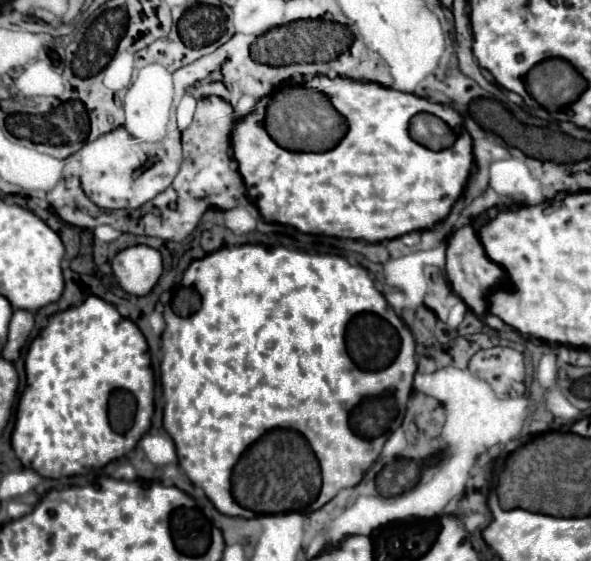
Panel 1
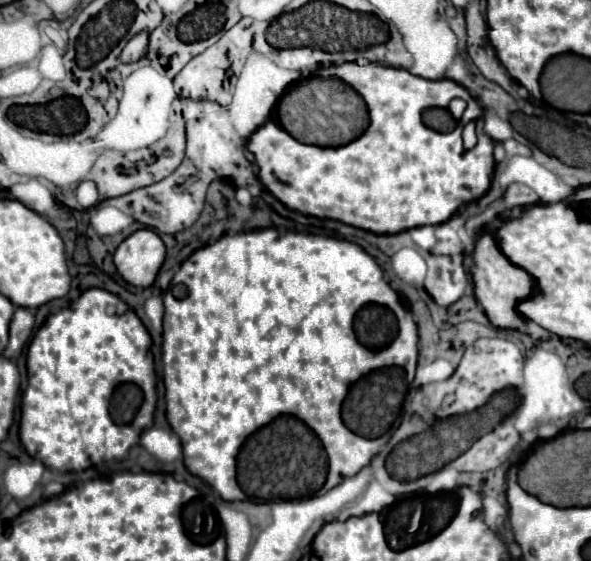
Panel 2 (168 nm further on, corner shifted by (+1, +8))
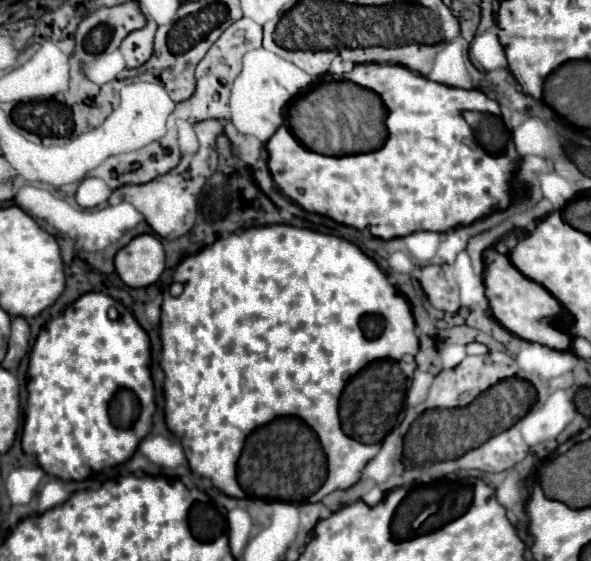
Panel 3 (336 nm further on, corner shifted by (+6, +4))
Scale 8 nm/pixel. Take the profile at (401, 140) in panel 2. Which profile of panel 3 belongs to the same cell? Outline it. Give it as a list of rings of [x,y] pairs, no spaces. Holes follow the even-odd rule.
[[[354,65],[354,69],[344,75],[344,79],[366,87],[380,95],[388,115],[386,129],[388,137],[384,147],[344,157],[324,157],[312,153],[302,147],[301,142],[292,137],[288,123],[278,127],[278,131],[266,143],[266,151],[270,155],[268,169],[276,187],[298,203],[302,209],[310,213],[318,213],[334,219],[336,223],[368,229],[378,239],[390,241],[396,237],[404,237],[414,231],[446,231],[458,225],[470,225],[480,217],[486,217],[492,209],[506,209],[510,203],[508,197],[508,181],[512,181],[512,169],[518,165],[518,153],[510,151],[510,155],[490,155],[484,151],[480,143],[476,143],[472,127],[462,119],[460,111],[482,111],[482,113],[500,113],[496,101],[488,99],[478,89],[458,89],[428,81],[426,77],[412,73],[402,65]]]

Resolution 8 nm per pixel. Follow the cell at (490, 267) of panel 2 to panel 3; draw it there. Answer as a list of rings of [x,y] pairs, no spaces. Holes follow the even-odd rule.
[[[496,249],[484,251],[484,287],[486,287],[486,299],[490,305],[490,311],[494,319],[508,329],[510,333],[534,341],[540,345],[546,345],[550,349],[570,349],[570,335],[554,321],[560,317],[562,307],[560,303],[536,281],[524,277],[506,255],[500,255]]]

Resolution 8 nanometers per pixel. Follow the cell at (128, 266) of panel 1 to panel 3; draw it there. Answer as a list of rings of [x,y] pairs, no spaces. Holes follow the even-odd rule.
[[[138,235],[116,253],[114,267],[128,287],[148,287],[164,271],[164,247],[154,235]]]

